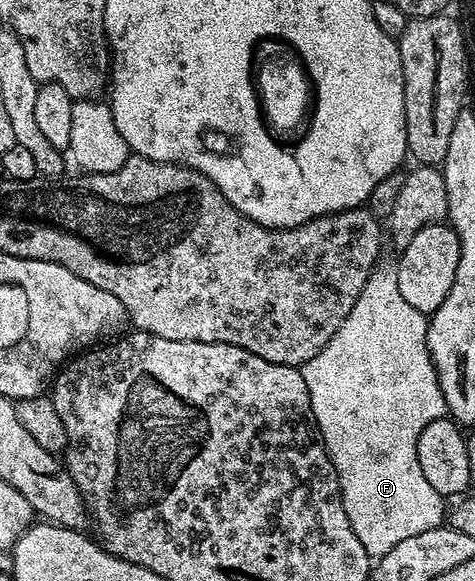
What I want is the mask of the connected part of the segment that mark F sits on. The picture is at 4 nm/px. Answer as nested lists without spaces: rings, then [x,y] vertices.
[[[378,262],[367,277],[355,309],[347,313],[335,337],[300,368],[303,381],[307,381],[317,429],[339,477],[343,509],[351,521],[351,529],[355,529],[355,537],[359,537],[371,557],[386,555],[399,541],[442,526],[447,515],[446,500],[423,477],[417,452],[423,429],[447,415],[443,389],[427,345],[429,320],[419,309],[411,309],[403,293],[399,293],[396,266],[385,262]]]

